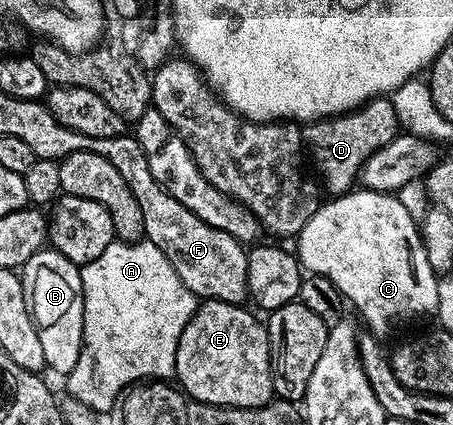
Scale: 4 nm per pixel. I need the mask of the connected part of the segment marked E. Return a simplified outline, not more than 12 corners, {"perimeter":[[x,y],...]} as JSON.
{"perimeter":[[204,300],[175,377],[205,405],[275,397],[267,326]]}

